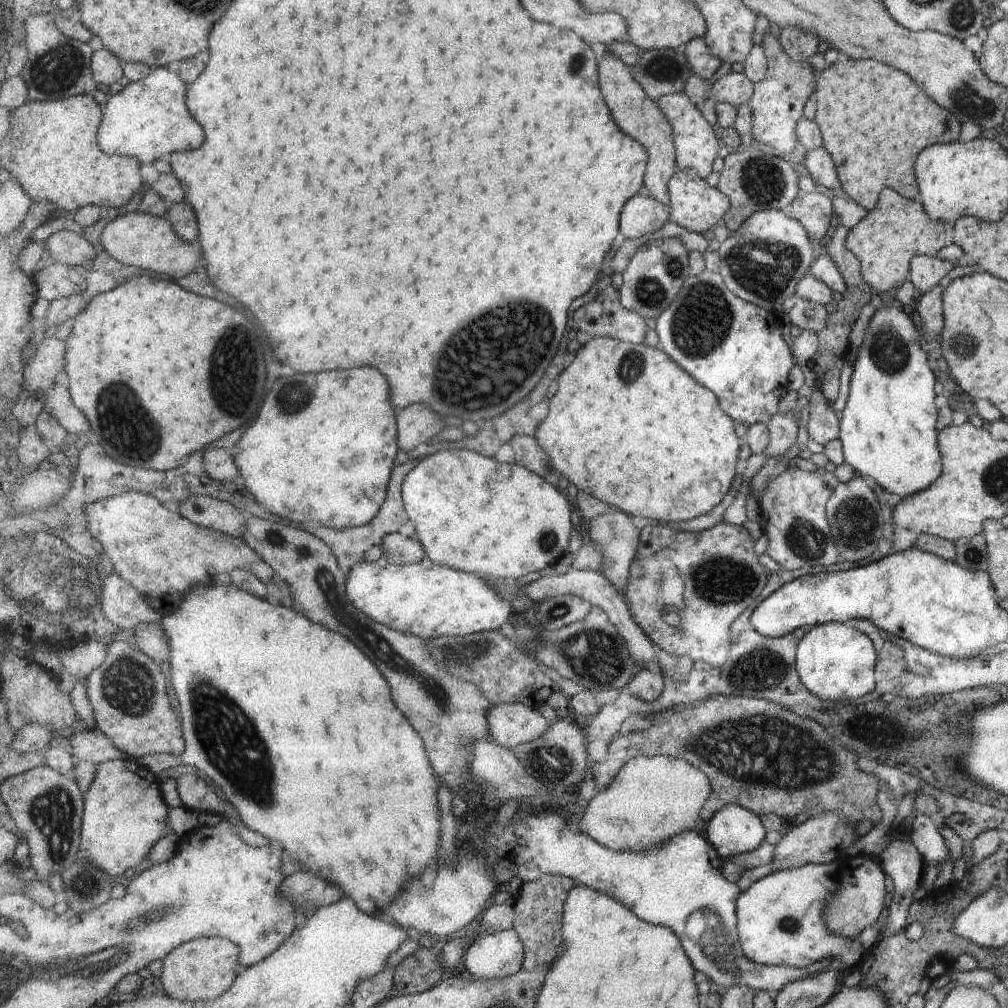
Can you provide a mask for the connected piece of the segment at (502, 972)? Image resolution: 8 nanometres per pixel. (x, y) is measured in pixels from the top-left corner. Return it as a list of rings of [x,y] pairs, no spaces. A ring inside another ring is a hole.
[[[515,928],[494,933],[485,931],[479,933],[474,938],[474,942],[466,949],[461,965],[477,980],[501,980],[517,975],[523,969],[526,958],[526,948]]]

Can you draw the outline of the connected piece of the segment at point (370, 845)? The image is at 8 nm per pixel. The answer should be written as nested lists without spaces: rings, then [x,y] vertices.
[[[233,582],[228,586],[193,586],[173,613],[162,616],[161,624],[170,645],[170,660],[165,670],[171,678],[180,704],[182,732],[186,741],[186,752],[180,757],[182,763],[194,766],[212,784],[221,787],[245,826],[265,836],[271,844],[285,848],[302,865],[303,870],[325,876],[327,880],[339,884],[345,890],[345,896],[352,899],[366,914],[385,914],[385,906],[399,894],[401,884],[411,876],[423,874],[429,868],[429,862],[437,856],[441,818],[435,784],[437,774],[432,768],[424,740],[396,706],[388,680],[376,664],[343,634],[315,623],[303,612],[291,610],[289,605],[271,606],[266,599],[239,590]]]

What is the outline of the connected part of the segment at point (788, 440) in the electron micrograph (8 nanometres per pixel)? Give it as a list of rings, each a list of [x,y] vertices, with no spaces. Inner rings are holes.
[[[776,412],[766,423],[769,443],[763,452],[766,458],[792,453],[798,430],[798,420],[793,412]]]

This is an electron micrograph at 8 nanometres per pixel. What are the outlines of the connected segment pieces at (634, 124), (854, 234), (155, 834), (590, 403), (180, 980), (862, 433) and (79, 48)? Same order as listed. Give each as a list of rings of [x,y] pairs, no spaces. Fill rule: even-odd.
[[[612,53],[603,54],[599,63],[601,66],[601,91],[609,109],[617,122],[621,122],[621,130],[625,134],[644,144],[649,154],[649,163],[644,179],[652,198],[659,199],[668,208],[671,205],[669,182],[680,170],[676,162],[676,147],[674,146],[674,131],[667,116],[660,108],[657,99],[650,98],[636,76],[628,69],[625,62]]]
[[[883,188],[877,200],[877,206],[867,211],[865,216],[855,226],[848,230],[844,239],[844,248],[849,250],[860,261],[860,274],[864,282],[870,287],[871,292],[894,292],[905,279],[908,278],[909,262],[914,255],[936,257],[937,252],[945,246],[943,230],[944,223],[929,218],[924,212],[920,202],[905,200],[895,190]]]
[[[117,759],[97,765],[97,774],[84,795],[84,815],[82,824],[82,846],[78,860],[89,861],[99,869],[106,871],[111,878],[123,875],[129,868],[134,868],[145,860],[149,850],[167,834],[173,832],[168,823],[170,808],[162,796],[161,782],[159,778],[139,765],[135,760]]]
[[[593,337],[578,350],[571,366],[561,374],[559,378],[559,390],[557,396],[551,402],[551,412],[540,424],[536,440],[544,452],[551,458],[554,468],[564,475],[578,490],[595,496],[598,500],[612,505],[617,510],[624,511],[631,516],[645,517],[657,521],[657,524],[670,524],[679,521],[693,520],[712,511],[723,496],[729,492],[737,454],[739,454],[739,442],[735,436],[733,422],[720,408],[718,399],[707,387],[701,386],[691,374],[687,374],[671,356],[664,351],[644,344],[625,343],[612,337]]]
[[[200,937],[184,943],[162,963],[162,987],[168,995],[181,1001],[211,1001],[220,998],[233,987],[242,970],[239,946],[222,937]]]
[[[877,304],[875,313],[869,320],[869,324],[865,330],[865,336],[863,336],[863,342],[859,348],[856,362],[853,365],[849,395],[847,402],[845,402],[845,407],[841,410],[841,420],[838,422],[838,442],[842,445],[842,458],[844,462],[851,466],[857,475],[871,478],[885,493],[895,495],[899,500],[905,496],[913,496],[913,494],[920,492],[921,489],[930,486],[941,475],[942,468],[936,438],[938,432],[935,430],[938,408],[934,404],[937,396],[934,394],[933,386],[935,385],[937,376],[931,370],[925,350],[919,346],[919,342],[921,342],[921,336],[919,336],[918,330],[912,325],[905,312],[898,310],[898,308],[882,308]]]
[[[56,13],[39,14],[26,20],[28,59],[24,62],[20,74],[28,83],[29,101],[51,102],[87,95],[97,86],[96,78],[92,74],[94,48],[91,44],[69,38],[59,32],[55,17]]]

